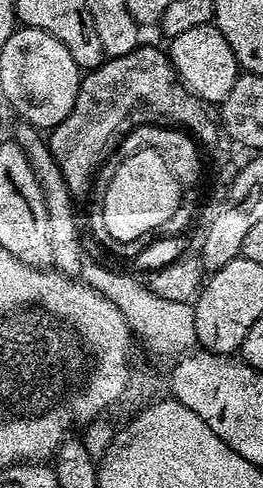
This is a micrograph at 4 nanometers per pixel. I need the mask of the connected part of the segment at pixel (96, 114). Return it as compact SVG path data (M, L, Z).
M140 44L125 56L107 58L95 70L82 75L67 122L67 174L65 185L75 200L81 200L94 184L94 174L123 145L123 137L139 126L169 126L189 132L200 147L215 146L221 130L206 105L192 94L173 68L166 49Z

